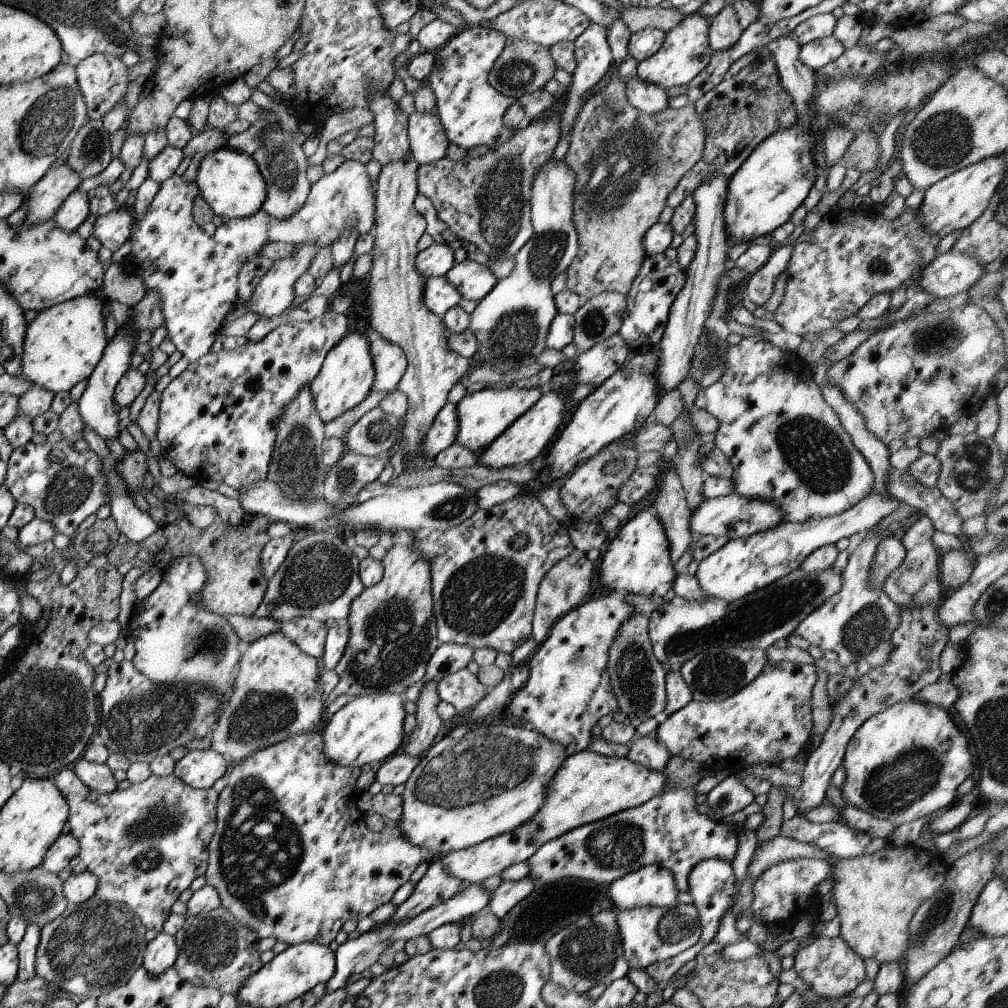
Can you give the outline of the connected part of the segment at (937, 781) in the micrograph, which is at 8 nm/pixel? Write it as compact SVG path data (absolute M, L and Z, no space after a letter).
M909 699L888 706L870 716L855 730L844 750L841 766L844 779L840 793L845 802L877 818L888 820L893 826L940 812L956 802L955 789L967 776L974 775L969 759L967 740L949 718L943 707Z

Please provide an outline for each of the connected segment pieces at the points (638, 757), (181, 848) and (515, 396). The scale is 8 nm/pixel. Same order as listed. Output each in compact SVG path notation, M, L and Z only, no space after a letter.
M651 736L633 739L629 744L629 752L626 756L635 764L643 765L650 771L659 772L665 768L669 757L669 751L655 742Z
M71 767L61 769L55 773L51 778L53 784L58 788L58 791L63 795L65 802L68 806L67 824L69 824L69 833L73 835L73 838L78 842L78 856L79 860L85 864L86 869L92 872L97 877L97 886L94 892L94 897L105 902L123 903L132 910L141 921L141 924L146 930L151 929L160 933L162 931L162 924L170 913L170 906L177 900L180 894L189 888L189 884L197 878L197 876L203 876L206 869L206 860L208 859L208 842L211 835L215 830L215 809L218 799L218 793L211 787L208 789L194 789L182 783L176 776L167 775L164 777L158 777L153 774L149 775L149 778L142 780L140 783L129 783L129 786L123 790L115 789L109 794L99 794L90 788L87 788L73 772Z
M504 387L503 390L479 390L467 393L455 406L458 429L456 441L471 453L479 454L497 438L516 418L533 406L543 394L539 387Z

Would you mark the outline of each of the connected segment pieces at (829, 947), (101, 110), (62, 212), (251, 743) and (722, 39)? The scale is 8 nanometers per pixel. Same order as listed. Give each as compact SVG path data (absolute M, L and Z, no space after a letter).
M841 935L833 938L813 939L811 944L797 951L794 956L792 968L802 980L805 980L811 988L811 992L817 997L832 999L845 997L865 977L862 958L849 948L849 945L841 938Z
M95 53L74 63L78 89L86 106L87 120L101 121L102 116L123 99L129 80L128 67L120 58Z
M75 189L64 198L52 219L58 227L61 227L61 230L75 231L88 213L86 192Z
M280 630L245 646L238 660L238 673L228 701L212 726L210 748L221 754L227 764L234 767L255 751L281 742L288 736L319 730L325 719L324 697L317 685L321 669L319 660L301 652Z
M726 5L710 19L708 29L709 48L713 53L731 48L737 40L742 29L739 27L734 9Z

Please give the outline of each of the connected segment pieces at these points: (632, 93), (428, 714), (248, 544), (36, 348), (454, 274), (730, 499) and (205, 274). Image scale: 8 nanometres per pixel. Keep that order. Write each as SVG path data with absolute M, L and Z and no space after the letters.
M627 76L624 84L624 95L628 104L646 113L656 113L667 107L668 97L660 86Z
M423 680L419 683L419 689L419 697L414 703L415 726L400 749L406 755L414 757L421 757L433 744L433 738L442 724L436 709L439 702L436 682Z
M254 515L249 520L243 521L235 526L223 524L218 518L215 519L207 528L198 529L192 527L188 520L183 517L177 517L173 522L166 523L162 526L165 545L163 550L170 550L171 556L165 563L160 564L162 571L166 569L167 564L175 558L195 555L201 563L206 574L205 584L200 590L200 606L206 611L225 617L229 614L238 614L239 616L250 617L253 611L258 607L265 592L266 580L261 576L258 568L258 560L261 549L270 539L266 533L270 520L263 515Z
M85 293L37 312L26 324L21 355L21 376L52 393L63 392L86 380L101 358L107 338L103 333L104 316L101 311L106 298Z
M464 260L454 264L445 278L458 290L461 298L478 303L495 286L493 274L485 265Z
M731 492L725 496L703 499L702 503L695 507L690 514L688 526L690 532L696 532L701 537L709 535L736 539L749 537L781 522L782 512L778 507L774 507L768 502L745 498L735 492Z
M344 160L333 172L321 175L321 178L310 183L305 202L290 217L276 219L259 209L251 216L223 221L212 236L208 236L192 219L191 206L197 196L198 186L193 181L186 182L182 175L175 174L166 178L158 186L158 191L141 222L135 224L136 219L132 214L128 239L131 240L131 250L127 257L129 269L142 280L146 292L156 290L156 293L160 294L166 337L189 363L209 352L215 336L224 325L225 314L237 304L237 275L245 258L259 255L258 252L263 246L275 241L293 246L307 241L315 243L318 248L329 247L343 229L355 228L357 234L366 233L371 230L374 219L374 192L369 186L365 166L357 161Z

